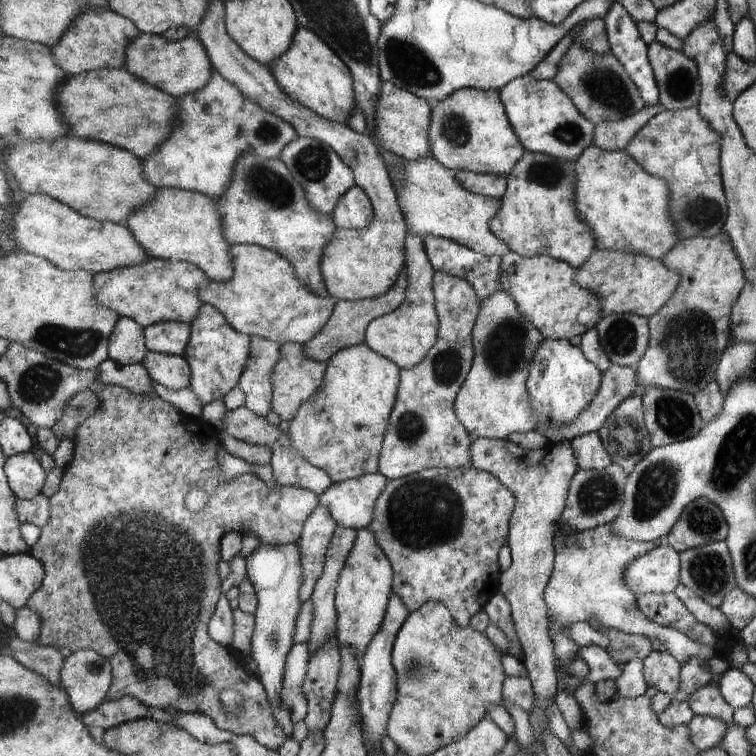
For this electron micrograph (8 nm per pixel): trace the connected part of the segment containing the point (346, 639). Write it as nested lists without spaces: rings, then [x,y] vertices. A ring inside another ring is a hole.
[[[367,527],[358,530],[355,545],[347,557],[343,571],[339,574],[335,605],[337,608],[337,642],[340,647],[348,645],[353,649],[360,666],[367,645],[371,643],[383,625],[387,605],[392,596],[393,583],[394,567],[387,560],[383,550],[379,548],[372,532]]]

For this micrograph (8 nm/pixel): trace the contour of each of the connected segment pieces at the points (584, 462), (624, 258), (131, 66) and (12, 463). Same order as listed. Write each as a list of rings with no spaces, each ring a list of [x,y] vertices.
[[[596,432],[576,437],[571,444],[581,470],[604,470],[613,464]]]
[[[600,248],[579,269],[576,282],[599,297],[603,316],[611,313],[633,313],[650,318],[660,312],[671,299],[679,287],[681,277],[678,272],[668,268],[662,259]]]
[[[140,34],[128,46],[124,68],[140,79],[176,97],[186,97],[202,91],[213,76],[212,61],[198,36],[188,35],[180,41],[166,41],[160,35]]]
[[[34,452],[21,453],[7,461],[6,473],[18,498],[36,499],[47,486],[49,473],[36,460]]]

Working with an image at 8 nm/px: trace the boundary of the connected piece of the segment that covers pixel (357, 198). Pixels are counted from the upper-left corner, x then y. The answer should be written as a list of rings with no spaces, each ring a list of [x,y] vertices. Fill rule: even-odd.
[[[356,185],[339,201],[331,215],[340,229],[366,229],[374,220],[374,206],[364,190]]]

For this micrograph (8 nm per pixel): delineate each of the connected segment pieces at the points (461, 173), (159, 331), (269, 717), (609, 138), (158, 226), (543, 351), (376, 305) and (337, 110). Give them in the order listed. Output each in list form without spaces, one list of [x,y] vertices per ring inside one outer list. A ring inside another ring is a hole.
[[[465,170],[454,171],[453,176],[467,192],[476,195],[495,197],[501,200],[507,188],[506,177],[472,173]]]
[[[165,321],[148,327],[145,336],[149,352],[183,357],[191,340],[191,326]]]
[[[108,385],[99,393],[99,400],[103,402],[103,411],[98,410],[87,422],[84,422],[74,434],[76,455],[72,465],[65,470],[65,476],[60,491],[51,498],[53,518],[44,528],[40,543],[33,548],[32,554],[38,556],[47,569],[47,578],[39,592],[34,594],[29,605],[36,610],[43,619],[41,644],[55,648],[68,648],[73,653],[81,649],[93,649],[102,654],[110,662],[113,682],[106,700],[118,701],[124,696],[138,700],[148,709],[161,709],[172,717],[181,713],[204,713],[210,717],[224,731],[234,735],[249,735],[262,747],[278,751],[288,740],[287,734],[276,720],[273,713],[272,700],[258,676],[249,673],[247,668],[248,656],[234,650],[231,646],[217,644],[210,639],[207,632],[208,624],[215,613],[216,600],[220,597],[220,578],[217,574],[217,563],[220,557],[220,536],[226,532],[235,531],[241,535],[253,533],[261,543],[271,546],[285,546],[299,541],[303,532],[303,525],[308,516],[319,507],[318,496],[310,490],[301,487],[273,487],[255,475],[245,473],[237,478],[220,481],[218,450],[220,431],[213,428],[202,417],[184,416],[167,401],[161,400],[152,390],[146,395],[136,395],[127,389]],[[200,488],[208,492],[208,504],[199,512],[192,513],[184,506],[184,496],[192,489]],[[223,691],[237,691],[242,698],[242,705],[235,711],[229,711],[222,704],[220,696]]]
[[[660,104],[644,106],[628,119],[618,121],[603,120],[597,123],[594,129],[594,145],[604,151],[620,151],[631,144],[631,139],[642,129],[656,114],[663,110]]]
[[[159,187],[155,198],[146,205],[146,208],[137,209],[128,218],[127,226],[132,228],[133,235],[148,252],[150,258],[174,259],[194,264],[203,270],[210,282],[213,281],[214,283],[228,283],[236,272],[236,264],[229,253],[232,244],[228,242],[225,236],[221,208],[214,197],[190,190],[162,189]]]
[[[546,338],[537,349],[527,380],[533,411],[553,427],[572,423],[598,395],[602,372],[570,341]]]
[[[406,266],[402,276],[397,280],[394,287],[384,297],[376,299],[365,299],[358,301],[338,300],[334,311],[331,313],[327,325],[311,340],[303,345],[304,355],[309,360],[320,363],[327,363],[332,356],[336,356],[344,348],[362,345],[366,342],[367,328],[381,317],[390,315],[396,308],[399,308],[406,299],[407,272]]]
[[[298,28],[291,48],[271,63],[270,68],[287,95],[325,120],[346,125],[354,110],[355,88],[352,88],[352,72],[318,34],[310,29]]]

